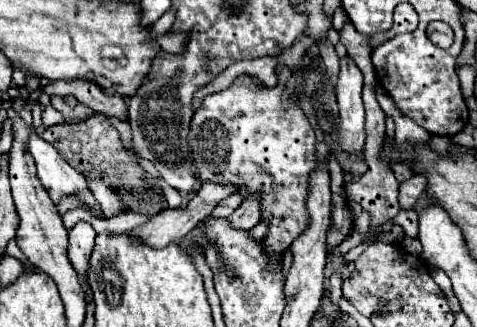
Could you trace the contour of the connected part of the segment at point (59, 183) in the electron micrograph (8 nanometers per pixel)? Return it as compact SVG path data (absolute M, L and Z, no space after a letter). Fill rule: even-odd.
M30 133L28 153L34 157L36 175L54 203L58 203L64 195L78 195L84 203L96 207L96 199L92 199L92 193L88 191L84 175L70 167L52 143L44 141L36 133Z

